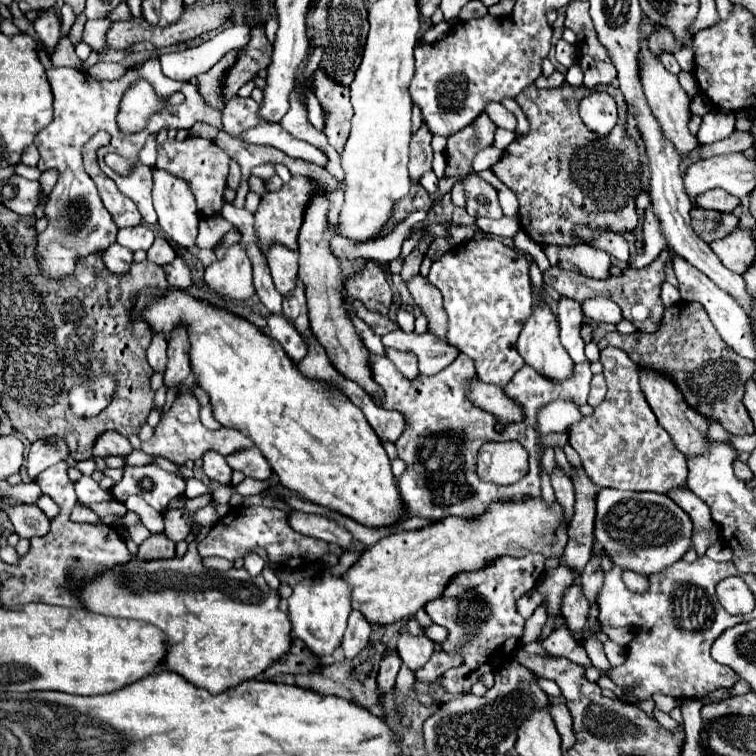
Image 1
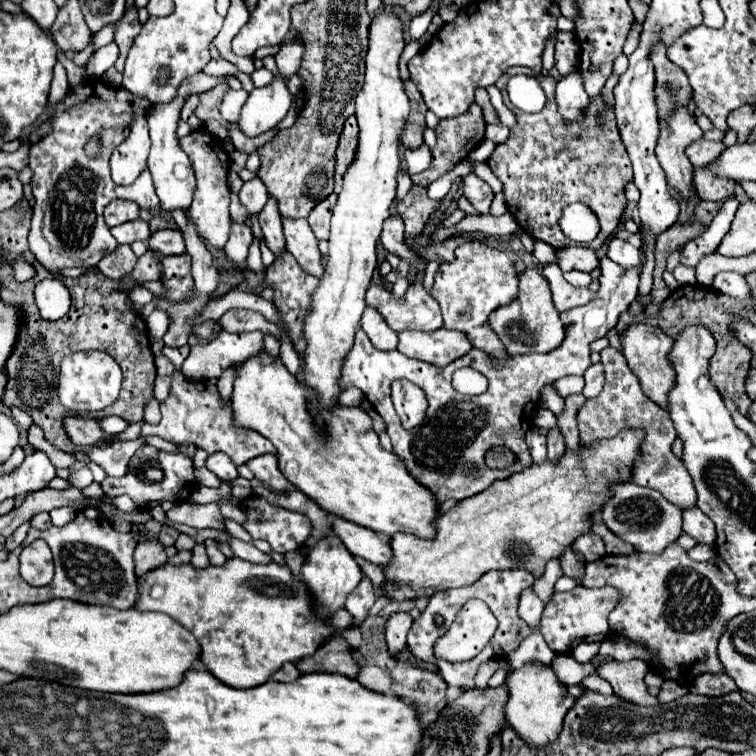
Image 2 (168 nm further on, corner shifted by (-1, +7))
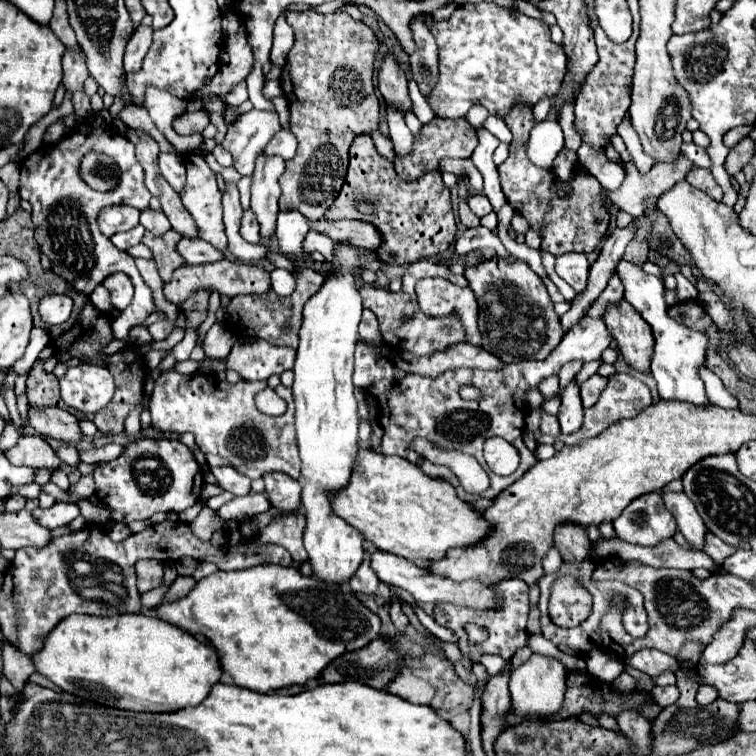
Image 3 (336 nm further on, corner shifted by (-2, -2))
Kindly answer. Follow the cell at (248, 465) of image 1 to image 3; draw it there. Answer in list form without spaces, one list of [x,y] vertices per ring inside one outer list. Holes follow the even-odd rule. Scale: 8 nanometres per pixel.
[[[267,472],[263,482],[271,506],[279,508],[281,512],[293,512],[301,508],[301,486],[297,480],[281,472]]]

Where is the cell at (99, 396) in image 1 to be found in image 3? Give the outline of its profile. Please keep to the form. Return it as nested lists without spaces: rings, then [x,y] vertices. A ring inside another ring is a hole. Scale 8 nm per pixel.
[[[79,364],[65,372],[61,378],[61,398],[81,412],[103,410],[115,394],[115,382],[109,370],[97,364]]]

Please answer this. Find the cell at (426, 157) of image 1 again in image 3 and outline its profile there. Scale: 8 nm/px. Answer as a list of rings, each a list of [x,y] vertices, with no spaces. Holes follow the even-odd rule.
[[[387,56],[383,66],[379,68],[377,88],[383,94],[383,100],[387,106],[403,110],[403,114],[413,110],[413,102],[411,102],[409,92],[407,92],[405,72],[399,68],[399,64],[391,56]]]

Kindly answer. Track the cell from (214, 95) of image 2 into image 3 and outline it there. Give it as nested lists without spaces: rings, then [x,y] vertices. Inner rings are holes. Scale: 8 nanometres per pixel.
[[[197,110],[197,112],[185,112],[179,118],[175,118],[173,128],[177,134],[193,134],[193,132],[203,132],[205,126],[211,122],[209,112]]]

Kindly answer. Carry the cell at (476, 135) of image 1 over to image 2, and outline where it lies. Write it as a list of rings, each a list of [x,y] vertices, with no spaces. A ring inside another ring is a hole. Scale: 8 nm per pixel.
[[[472,103],[468,113],[452,119],[440,119],[436,127],[436,147],[432,149],[432,165],[430,169],[410,175],[416,185],[428,187],[434,179],[444,175],[456,163],[466,159],[470,151],[484,139],[484,117],[482,109]]]

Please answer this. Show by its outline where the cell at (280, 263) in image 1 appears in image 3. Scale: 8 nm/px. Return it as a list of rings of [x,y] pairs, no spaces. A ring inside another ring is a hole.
[[[261,154],[253,172],[251,186],[251,210],[255,212],[261,224],[261,238],[269,240],[275,234],[275,222],[279,214],[279,182],[277,178],[285,170],[285,160],[279,156],[267,158]]]

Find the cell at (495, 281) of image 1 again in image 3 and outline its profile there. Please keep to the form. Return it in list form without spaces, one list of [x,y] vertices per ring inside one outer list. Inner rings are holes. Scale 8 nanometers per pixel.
[[[425,278],[417,284],[417,298],[423,314],[433,318],[457,316],[465,330],[467,342],[481,346],[481,334],[477,328],[479,306],[469,286],[455,286],[445,278]]]

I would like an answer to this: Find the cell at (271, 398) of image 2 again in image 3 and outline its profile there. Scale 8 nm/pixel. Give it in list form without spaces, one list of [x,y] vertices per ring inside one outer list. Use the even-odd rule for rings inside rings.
[[[359,448],[349,484],[337,490],[337,494],[329,494],[329,500],[333,512],[341,516],[347,524],[351,524],[355,530],[359,530],[367,542],[371,542],[379,550],[397,554],[411,562],[439,560],[445,556],[447,550],[459,546],[471,546],[481,538],[485,538],[485,534],[489,532],[489,524],[481,520],[477,512],[469,508],[467,502],[461,502],[457,498],[455,488],[449,482],[425,476],[421,470],[417,470],[417,466],[413,466],[405,458],[385,456],[371,448]]]

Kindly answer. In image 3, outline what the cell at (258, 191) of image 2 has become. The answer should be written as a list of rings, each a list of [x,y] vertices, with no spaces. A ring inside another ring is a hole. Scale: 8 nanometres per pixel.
[[[245,210],[243,212],[243,220],[241,220],[241,236],[251,242],[251,244],[259,244],[261,238],[259,238],[259,222],[253,214],[253,210]]]

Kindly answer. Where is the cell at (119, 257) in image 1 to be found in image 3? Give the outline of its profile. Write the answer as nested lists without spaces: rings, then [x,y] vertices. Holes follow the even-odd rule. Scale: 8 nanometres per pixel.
[[[115,272],[111,276],[107,276],[103,280],[103,286],[111,292],[111,302],[113,302],[113,308],[117,310],[123,310],[131,304],[133,300],[134,288],[131,284],[131,278],[123,272]]]

